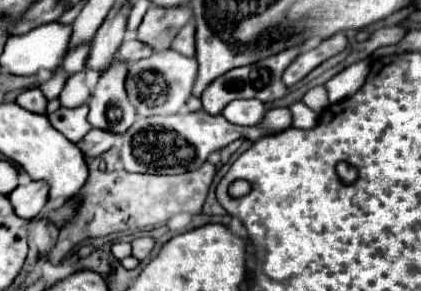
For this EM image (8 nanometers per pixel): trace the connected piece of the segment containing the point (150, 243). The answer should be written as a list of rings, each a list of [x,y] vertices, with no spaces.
[[[140,236],[140,238],[136,238],[132,242],[132,254],[138,260],[144,260],[150,254],[152,248],[154,248],[154,238],[150,238],[150,236]]]

